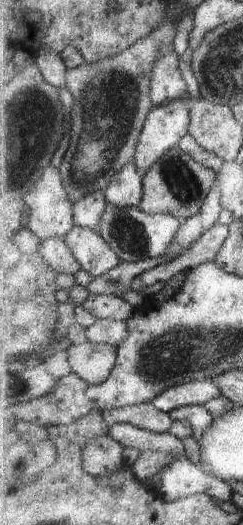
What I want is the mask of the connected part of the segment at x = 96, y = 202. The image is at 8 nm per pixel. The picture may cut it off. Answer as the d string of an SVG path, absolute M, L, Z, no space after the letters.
M105 191L92 192L92 195L86 195L86 199L76 201L74 213L77 225L88 227L96 233L102 233L100 225L102 225L102 217L108 209L108 204L109 201Z

